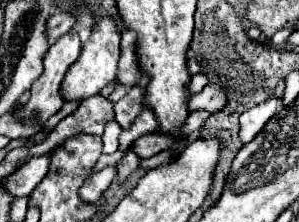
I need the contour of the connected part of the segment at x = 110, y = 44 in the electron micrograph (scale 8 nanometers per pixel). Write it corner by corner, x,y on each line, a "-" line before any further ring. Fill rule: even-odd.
102,16
96,22
96,26
92,28
92,34
90,34
88,42
84,44
80,58
68,68
68,74
62,82
64,100
76,100
76,98
84,100
88,96
100,94
102,86
108,86
116,76
118,56
120,56
120,30
110,16

